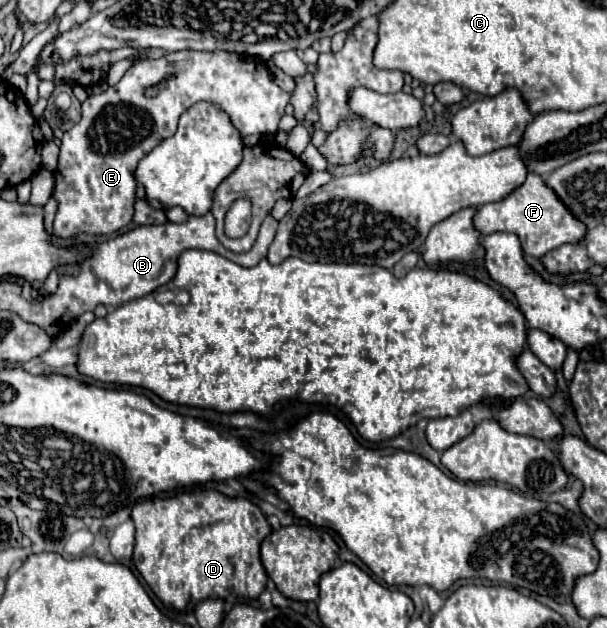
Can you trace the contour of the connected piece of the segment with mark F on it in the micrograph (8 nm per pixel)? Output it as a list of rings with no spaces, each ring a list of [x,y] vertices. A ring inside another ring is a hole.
[[[528,174],[522,188],[516,188],[506,200],[484,204],[478,208],[478,216],[474,216],[474,226],[482,234],[492,232],[514,232],[522,240],[522,248],[528,256],[544,256],[546,252],[562,246],[580,242],[588,228],[580,220],[576,220],[564,202],[556,196],[556,192],[546,184],[546,180],[538,174]]]

